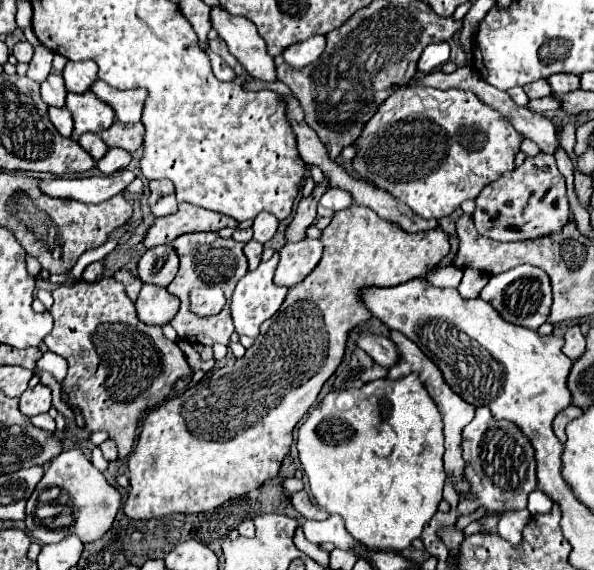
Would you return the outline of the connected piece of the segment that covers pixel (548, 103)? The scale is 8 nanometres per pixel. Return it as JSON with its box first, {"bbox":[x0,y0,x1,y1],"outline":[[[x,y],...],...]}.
{"bbox":[526,95,558,113],"outline":[[[548,95],[548,97],[540,97],[540,99],[530,99],[526,107],[528,107],[530,111],[534,111],[534,113],[546,113],[546,111],[558,109],[556,99],[554,99],[552,95]]]}

